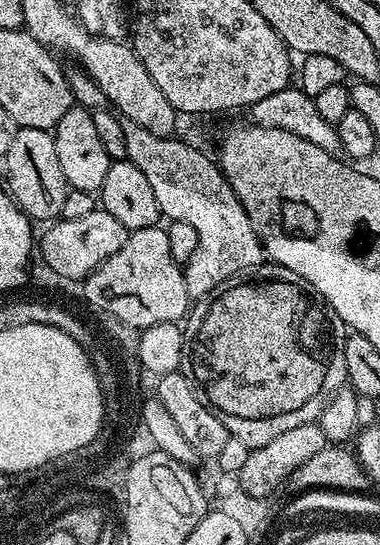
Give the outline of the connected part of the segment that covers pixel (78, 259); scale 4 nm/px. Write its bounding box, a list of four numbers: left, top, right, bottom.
[40,208,128,280]

